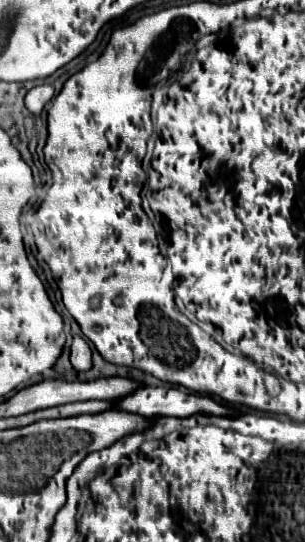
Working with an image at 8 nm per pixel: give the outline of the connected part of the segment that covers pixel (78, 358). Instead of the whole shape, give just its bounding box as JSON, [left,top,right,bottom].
[71,337,91,371]

